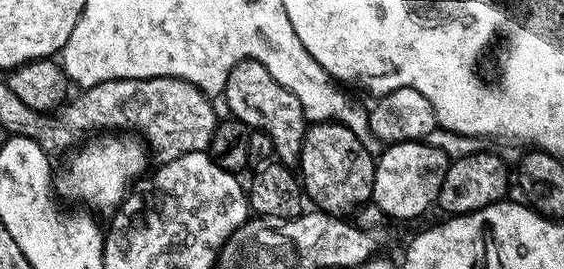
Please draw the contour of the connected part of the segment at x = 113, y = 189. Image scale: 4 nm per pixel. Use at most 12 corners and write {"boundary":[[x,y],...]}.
{"boundary":[[94,136],[62,190],[113,211],[148,162],[141,138]]}

